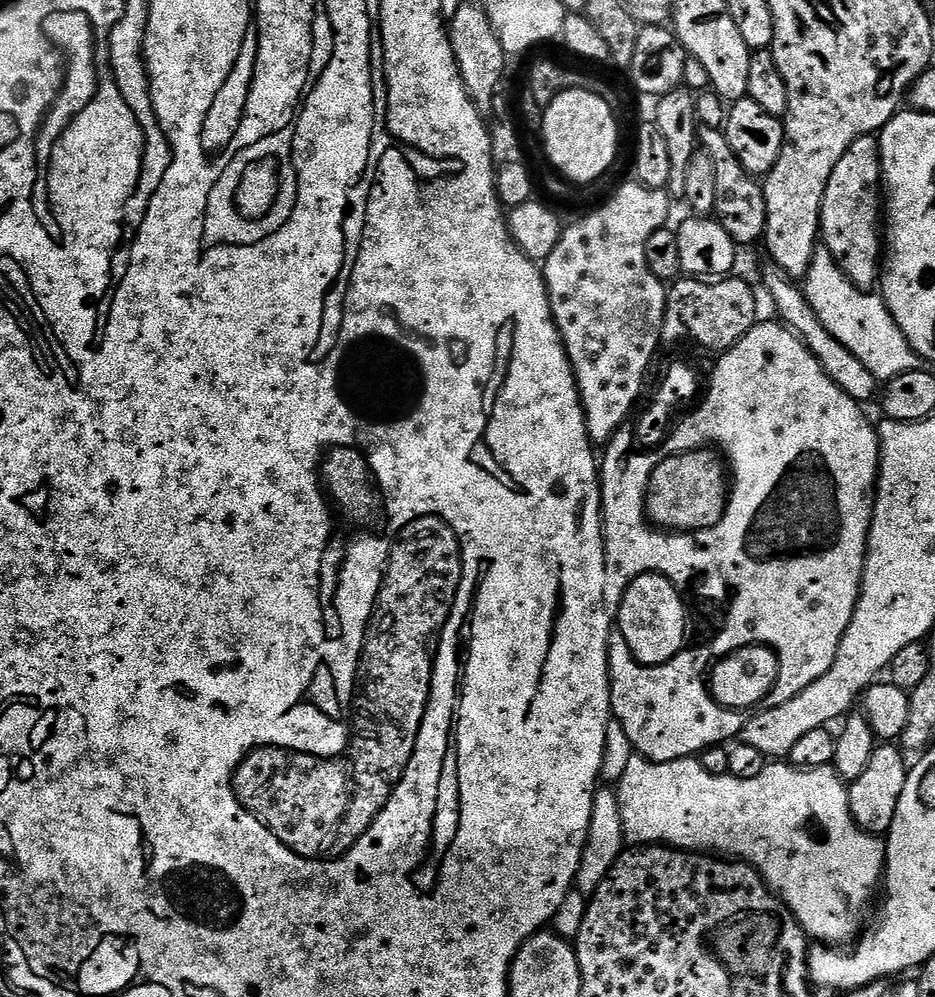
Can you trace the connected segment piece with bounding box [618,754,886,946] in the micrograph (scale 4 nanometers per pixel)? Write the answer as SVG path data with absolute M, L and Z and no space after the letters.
M632 754L620 776L620 788L618 787L625 841L632 846L667 846L685 852L723 854L728 858L739 858L743 863L751 864L764 877L772 891L784 901L796 916L796 921L803 926L805 936L828 946L844 946L847 940L855 941L861 935L860 923L863 922L864 911L872 900L872 891L875 888L877 891L882 884L886 871L886 844L879 835L862 831L854 822L848 801L849 785L837 774L835 768L793 768L788 762L772 762L765 766L758 778L738 778L727 774L715 776L714 773L707 772L698 761L699 759L689 758L655 764L639 754Z

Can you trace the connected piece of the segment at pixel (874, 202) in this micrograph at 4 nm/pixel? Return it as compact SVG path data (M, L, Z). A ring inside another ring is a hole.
M875 135L860 136L838 158L835 174L824 191L824 205L820 207L820 235L823 247L830 250L836 264L854 282L865 290L877 287L882 275L882 173L880 170L880 142Z

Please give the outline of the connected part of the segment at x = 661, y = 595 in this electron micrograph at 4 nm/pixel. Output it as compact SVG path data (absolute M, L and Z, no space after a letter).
M660 573L638 576L625 590L616 611L616 628L635 660L648 667L664 665L684 650L688 607L683 593Z

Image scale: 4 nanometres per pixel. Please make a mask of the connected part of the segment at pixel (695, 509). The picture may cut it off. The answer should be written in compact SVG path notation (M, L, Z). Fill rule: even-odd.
M713 449L665 457L647 486L645 511L649 521L668 532L692 532L715 526L727 508L730 480L725 461Z

